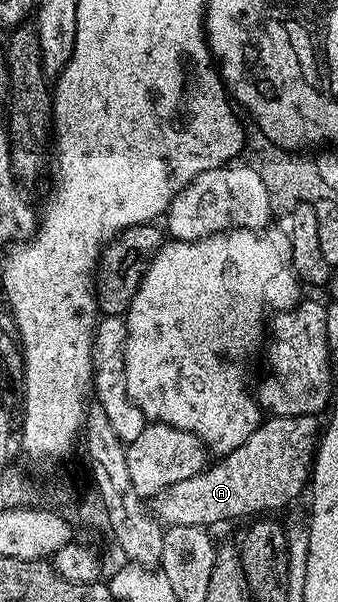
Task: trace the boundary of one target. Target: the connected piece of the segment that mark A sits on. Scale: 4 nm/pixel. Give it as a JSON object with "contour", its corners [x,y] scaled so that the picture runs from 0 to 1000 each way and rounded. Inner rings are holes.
{"contour":[[[808,689],[787,694],[769,708],[754,713],[754,719],[743,719],[743,726],[719,736],[707,746],[695,746],[680,756],[663,757],[642,771],[609,774],[604,782],[577,786],[577,792],[553,792],[553,799],[530,799],[518,806],[497,809],[491,816],[476,816],[464,822],[450,824],[447,847],[462,855],[464,864],[488,875],[527,875],[530,872],[577,872],[609,879],[627,877],[627,869],[654,869],[663,862],[713,862],[722,855],[757,857],[763,852],[820,852],[828,842],[852,839],[864,829],[879,829],[891,821],[905,821],[908,804],[917,801],[926,787],[926,764],[932,751],[944,741],[944,701],[941,691],[932,689]]]}

